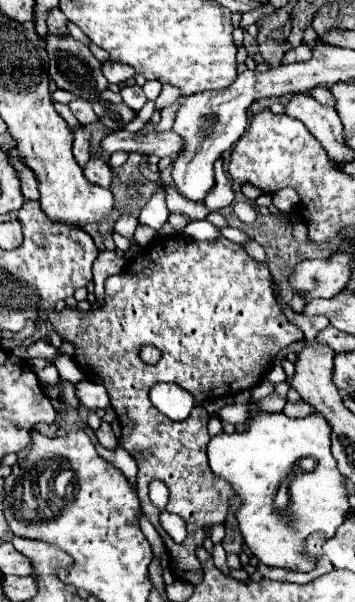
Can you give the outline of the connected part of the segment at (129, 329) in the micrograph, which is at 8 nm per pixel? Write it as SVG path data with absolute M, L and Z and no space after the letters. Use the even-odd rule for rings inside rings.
M174 235L163 237L161 245L161 236L158 236L154 244L142 252L142 256L128 262L122 274L110 276L106 280L106 304L102 308L94 312L90 310L88 314L72 308L64 308L60 314L56 310L50 310L48 320L64 340L76 346L74 360L78 362L84 378L102 384L110 394L112 408L116 410L122 424L120 446L128 450L138 464L136 484L142 512L164 540L174 578L190 582L194 586L200 584L202 568L196 558L196 548L204 544L204 538L216 522L224 522L228 512L228 498L234 496L234 490L228 482L216 478L208 466L208 412L192 410L186 420L174 422L152 405L148 392L158 382L176 382L184 390L194 394L196 402L202 402L208 400L214 390L254 388L266 376L278 352L304 338L304 332L284 316L280 304L276 302L268 266L254 262L246 254L244 246L234 244L226 238L218 238L218 242L185 242L185 238ZM144 344L154 344L162 352L158 364L150 366L138 358L138 352ZM152 480L164 482L170 490L170 500L164 510L182 516L188 524L188 538L182 544L172 542L172 538L162 530L158 522L162 510L148 498L148 486Z

